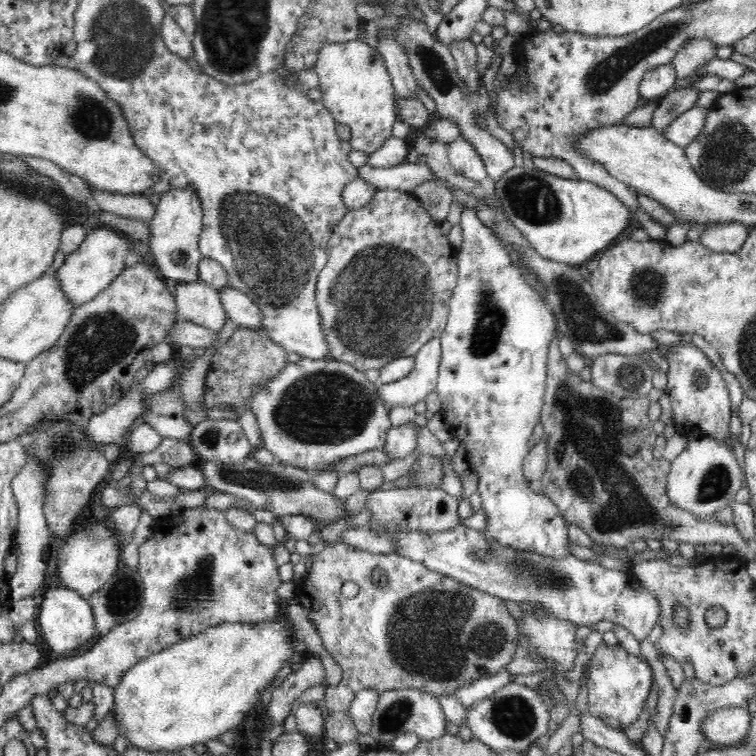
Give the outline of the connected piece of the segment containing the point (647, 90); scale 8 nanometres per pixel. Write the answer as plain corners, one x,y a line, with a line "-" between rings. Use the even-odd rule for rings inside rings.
672,64
648,70
639,85
640,97
647,102
662,100
673,90
676,80
676,68
672,67

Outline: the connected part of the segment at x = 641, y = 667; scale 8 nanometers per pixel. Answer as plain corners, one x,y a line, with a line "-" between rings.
602,642
589,666
587,688
590,714
600,718
600,720
603,717
614,718
622,723
623,728
636,722
654,681
651,668
643,658
629,654
619,643
609,646

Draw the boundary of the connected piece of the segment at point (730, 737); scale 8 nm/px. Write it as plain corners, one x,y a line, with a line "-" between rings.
724,707
708,714
702,722
706,746
727,747
741,744
749,734
754,712
746,707

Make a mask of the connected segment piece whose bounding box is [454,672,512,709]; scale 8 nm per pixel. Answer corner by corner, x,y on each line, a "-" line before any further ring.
500,672
480,678
480,680
474,680
472,684
457,689
454,695
458,702
467,709
470,705
480,702
508,683
512,683
512,674

